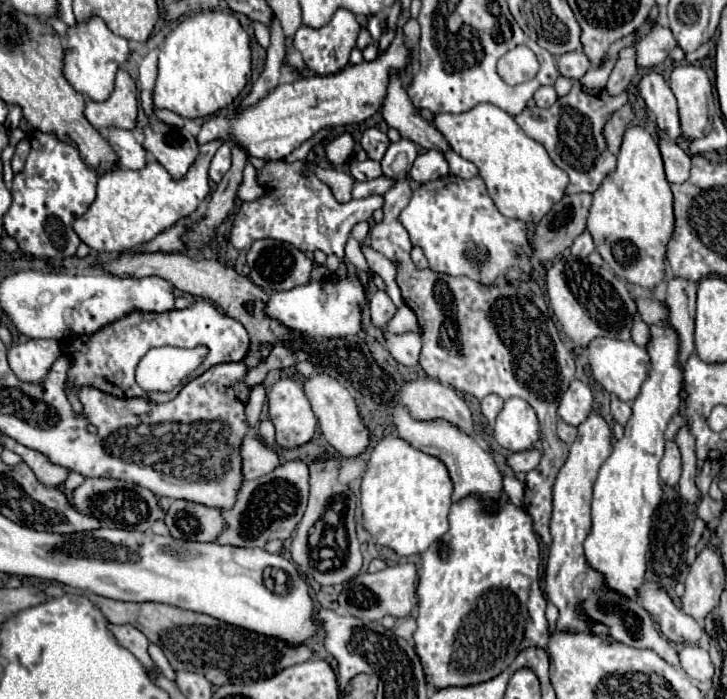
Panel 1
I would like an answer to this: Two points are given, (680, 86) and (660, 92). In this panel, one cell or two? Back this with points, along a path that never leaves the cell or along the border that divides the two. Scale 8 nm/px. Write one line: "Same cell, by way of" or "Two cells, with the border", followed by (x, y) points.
Two cells, with the border (666, 76), (669, 88), (671, 88), (671, 92), (673, 92), (678, 102), (678, 111), (681, 130), (683, 133), (683, 140)

